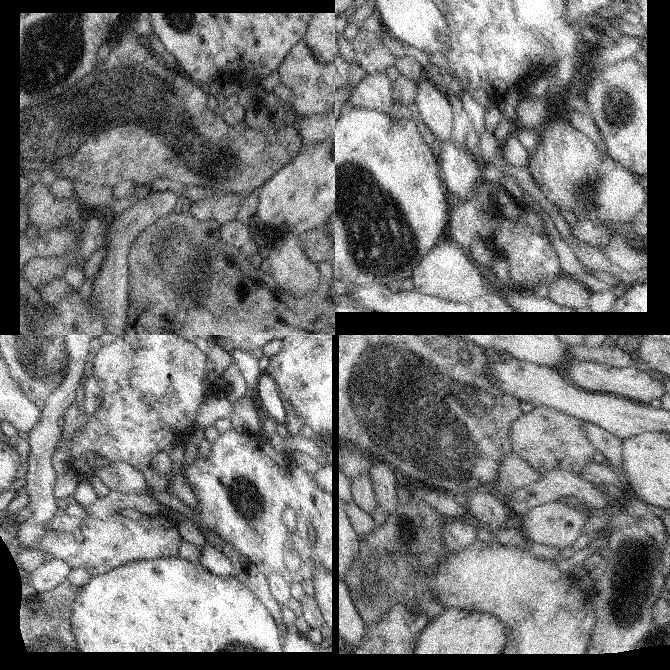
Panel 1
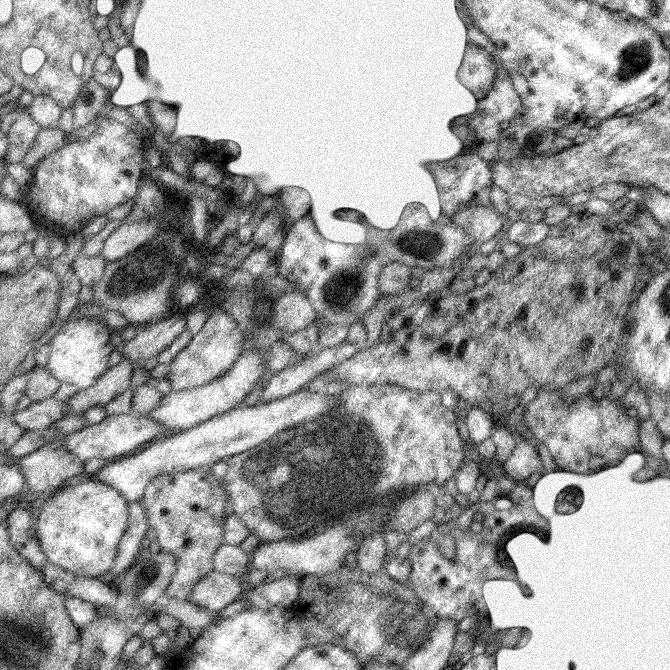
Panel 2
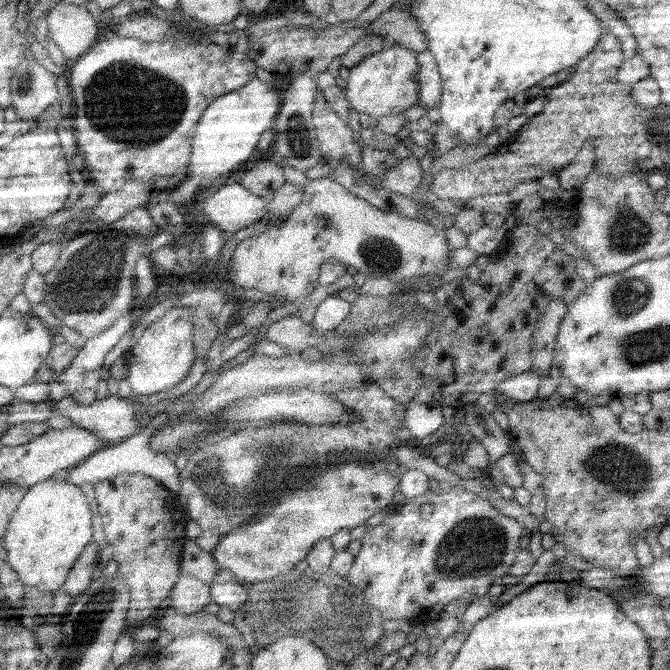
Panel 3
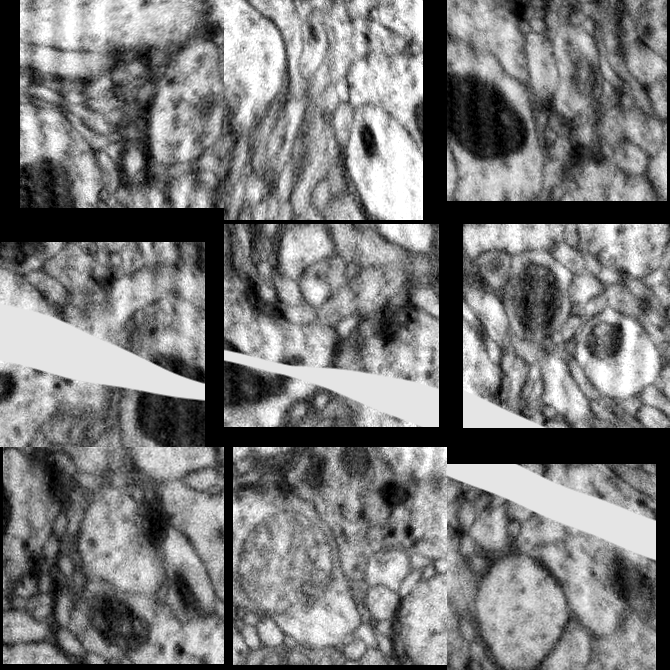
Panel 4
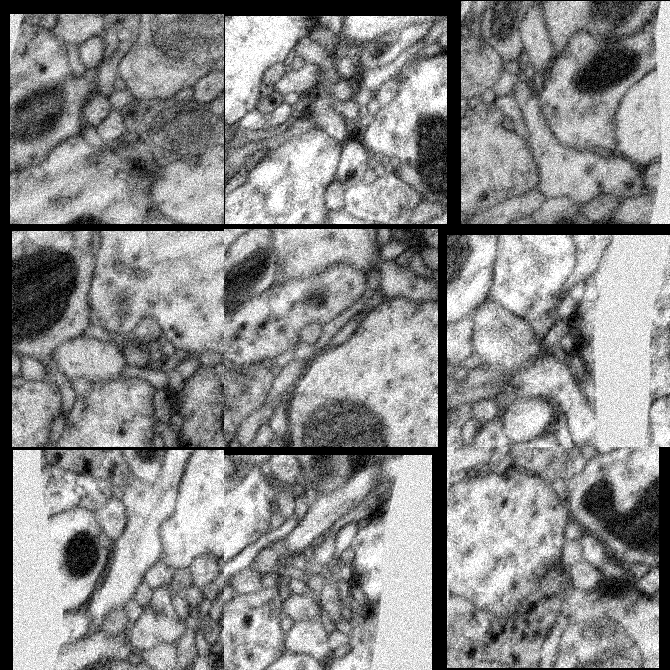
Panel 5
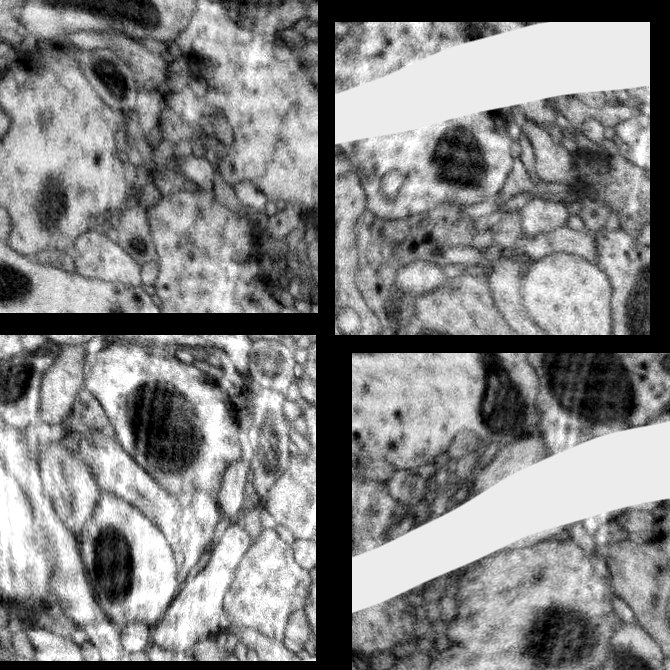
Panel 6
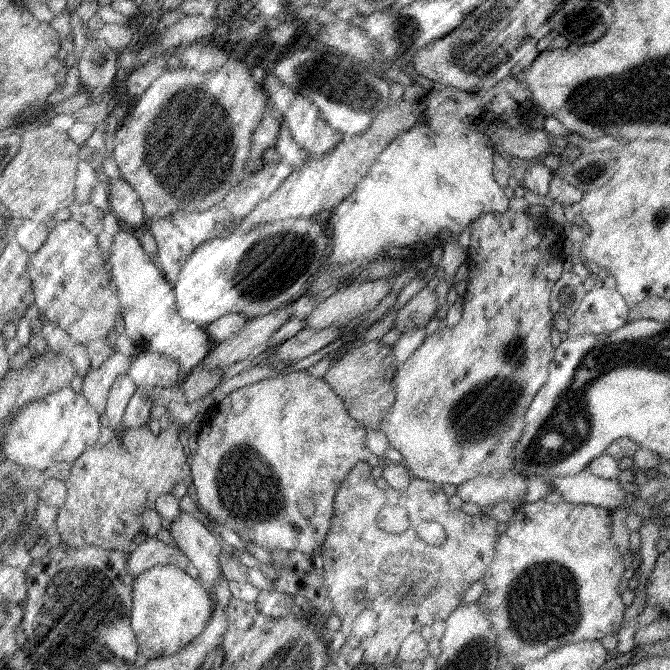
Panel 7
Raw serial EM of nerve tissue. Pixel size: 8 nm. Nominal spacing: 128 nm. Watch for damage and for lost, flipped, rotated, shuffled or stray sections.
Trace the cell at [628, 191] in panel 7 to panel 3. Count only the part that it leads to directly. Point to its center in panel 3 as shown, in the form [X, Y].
[617, 226]

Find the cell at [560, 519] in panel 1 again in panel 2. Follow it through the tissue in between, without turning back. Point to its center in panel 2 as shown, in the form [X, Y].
[221, 590]

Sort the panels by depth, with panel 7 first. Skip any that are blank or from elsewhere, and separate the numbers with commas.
7, 6, 5, 4, 3, 2, 1

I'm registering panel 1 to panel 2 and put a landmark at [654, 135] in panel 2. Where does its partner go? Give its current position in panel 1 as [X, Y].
[147, 106]

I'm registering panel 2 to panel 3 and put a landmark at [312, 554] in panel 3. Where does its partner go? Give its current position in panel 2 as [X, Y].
[364, 563]

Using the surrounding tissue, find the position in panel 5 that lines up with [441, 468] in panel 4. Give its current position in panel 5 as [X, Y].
[457, 576]

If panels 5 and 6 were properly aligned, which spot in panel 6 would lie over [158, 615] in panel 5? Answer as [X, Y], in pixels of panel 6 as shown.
[42, 638]

